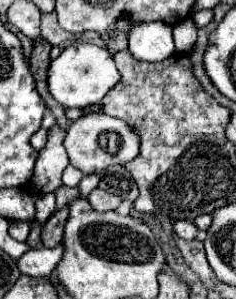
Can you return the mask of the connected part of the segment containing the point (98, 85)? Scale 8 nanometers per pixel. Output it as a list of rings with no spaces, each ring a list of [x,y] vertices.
[[[75,42],[67,46],[57,60],[49,66],[49,92],[51,96],[65,108],[87,108],[91,104],[99,104],[101,98],[119,84],[119,70],[115,66],[113,56],[105,48],[87,42]]]

